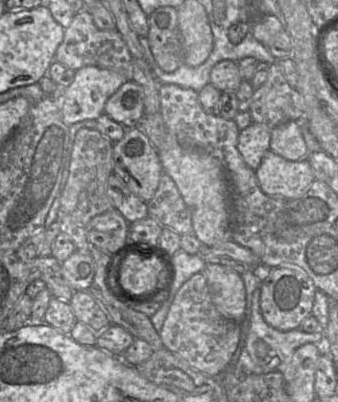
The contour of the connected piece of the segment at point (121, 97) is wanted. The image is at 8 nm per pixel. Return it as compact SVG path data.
M126 81L107 100L104 114L126 128L138 124L144 115L144 97L141 86L133 81Z

